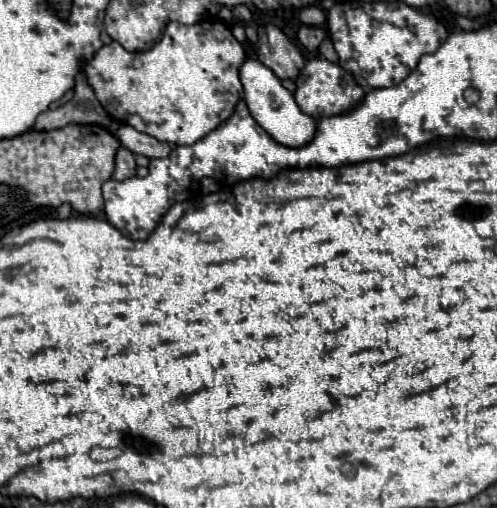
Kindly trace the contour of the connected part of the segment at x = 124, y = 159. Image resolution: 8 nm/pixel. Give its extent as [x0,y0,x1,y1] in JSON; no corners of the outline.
[112,148,136,182]

